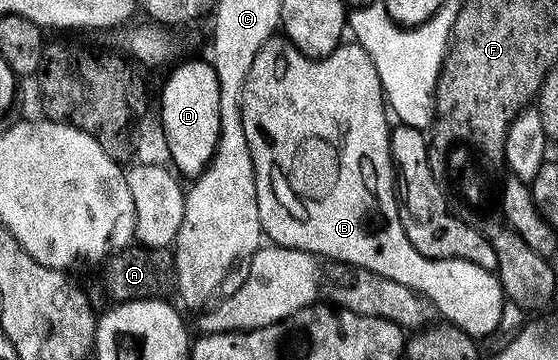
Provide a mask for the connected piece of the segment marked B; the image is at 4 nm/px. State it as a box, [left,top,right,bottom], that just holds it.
[242,40,504,340]

